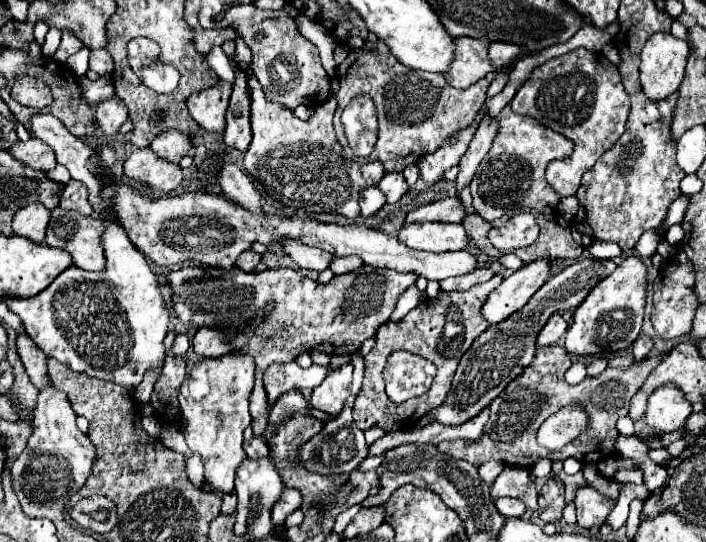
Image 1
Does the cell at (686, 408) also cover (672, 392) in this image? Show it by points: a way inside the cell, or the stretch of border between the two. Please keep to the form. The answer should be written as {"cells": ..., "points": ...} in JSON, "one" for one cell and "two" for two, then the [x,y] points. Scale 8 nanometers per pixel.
{"cells":"one","points":[[674,408]]}

